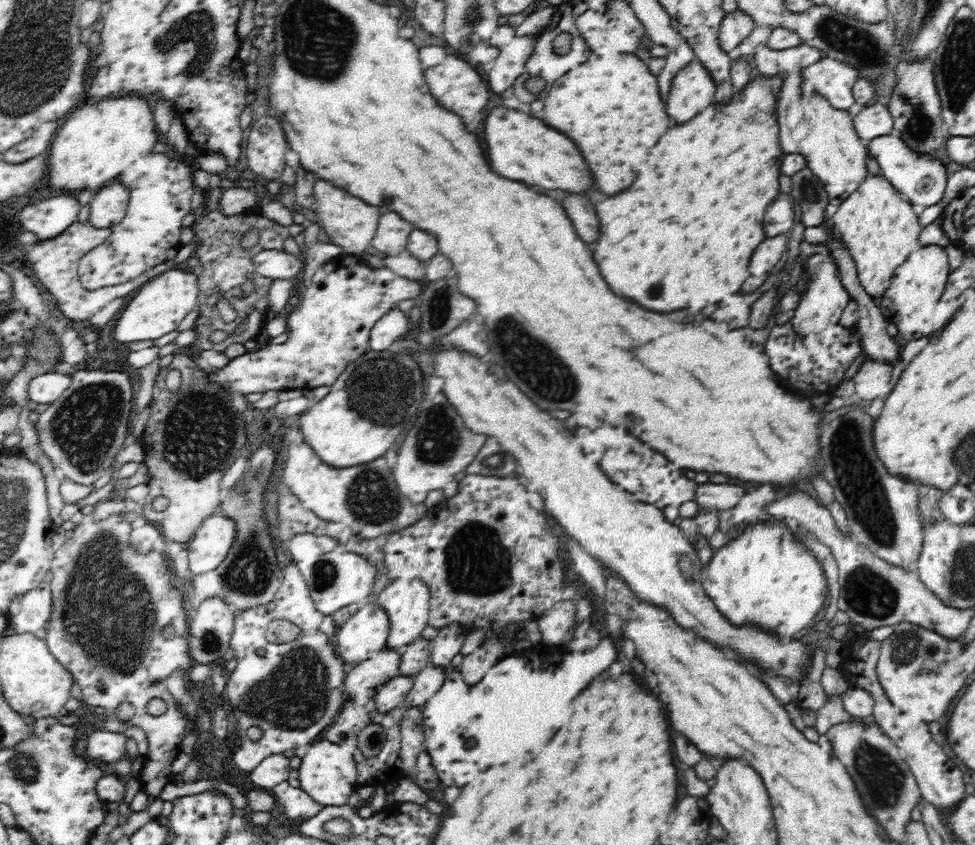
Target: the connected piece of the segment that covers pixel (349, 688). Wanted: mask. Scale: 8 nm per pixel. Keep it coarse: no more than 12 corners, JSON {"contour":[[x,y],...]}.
{"contour":[[384,648],[344,681],[346,702],[400,676],[399,651]]}

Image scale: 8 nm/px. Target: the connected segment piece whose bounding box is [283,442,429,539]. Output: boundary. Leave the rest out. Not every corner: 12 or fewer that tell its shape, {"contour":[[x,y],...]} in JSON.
{"contour":[[288,446],[283,482],[316,516],[373,539],[429,511],[386,458],[330,468]]}

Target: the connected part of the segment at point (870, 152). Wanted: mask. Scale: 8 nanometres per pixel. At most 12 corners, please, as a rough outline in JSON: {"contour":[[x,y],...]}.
{"contour":[[893,131],[872,138],[867,156],[904,201],[940,203],[948,176]]}

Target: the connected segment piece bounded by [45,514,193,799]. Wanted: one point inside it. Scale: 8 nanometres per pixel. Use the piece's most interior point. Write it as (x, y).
(108, 602)

